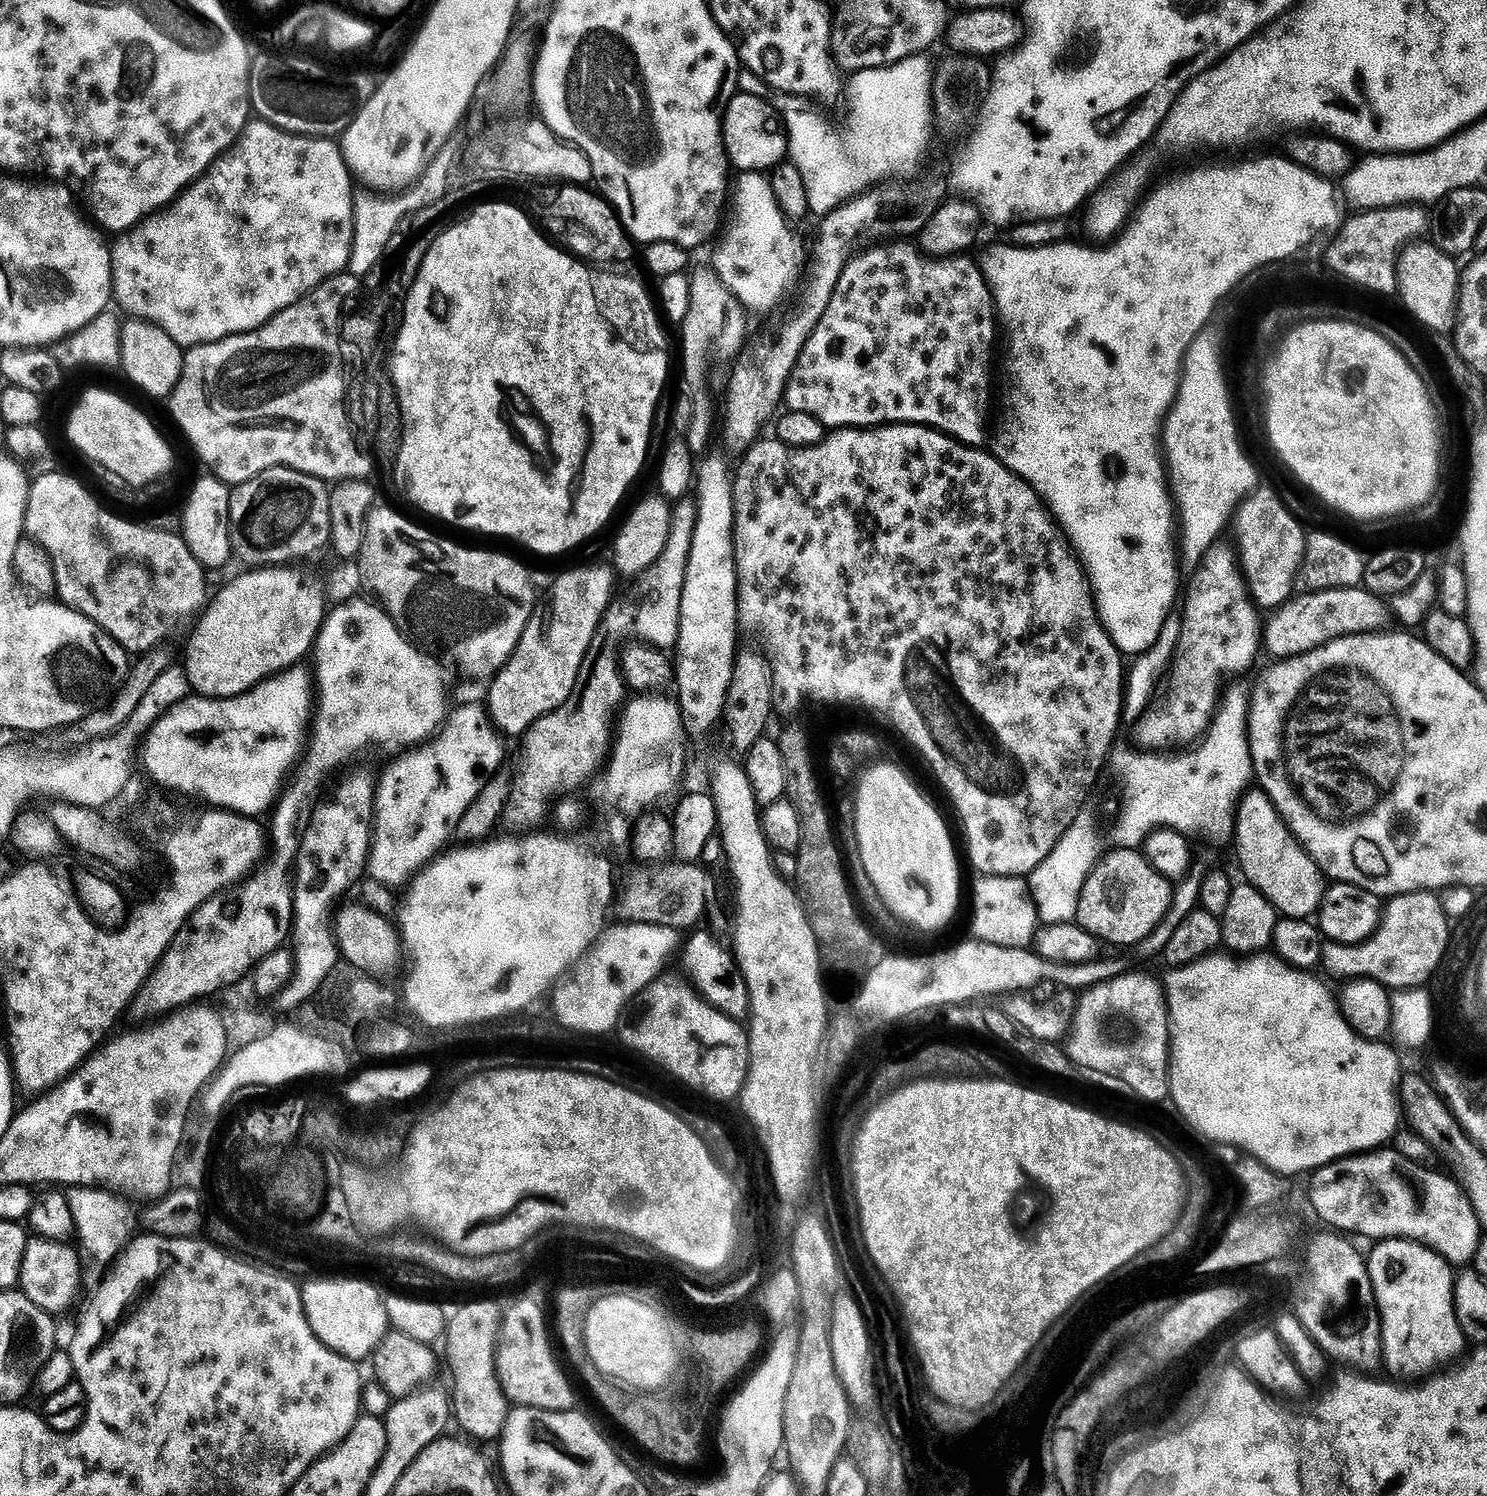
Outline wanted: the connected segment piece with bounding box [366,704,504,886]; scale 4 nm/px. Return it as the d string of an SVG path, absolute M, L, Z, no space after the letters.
M468 704L451 713L442 727L427 742L413 747L405 756L397 755L383 769L378 780L375 803L374 835L371 855L368 858L367 875L387 886L407 885L421 870L428 867L445 851L444 843L453 839L458 822L470 810L478 794L489 780L501 771L504 760L504 744L501 733L490 715L489 709Z

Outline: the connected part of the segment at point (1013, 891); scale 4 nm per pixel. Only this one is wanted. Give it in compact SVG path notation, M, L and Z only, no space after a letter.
M980 876L977 879L977 884L972 888L972 932L971 934L981 944L990 944L994 948L1025 948L1033 943L1034 935L1038 930L1038 915L1036 910L1036 904L1032 898L1031 892L1029 892L1029 881L1027 879L1018 876Z

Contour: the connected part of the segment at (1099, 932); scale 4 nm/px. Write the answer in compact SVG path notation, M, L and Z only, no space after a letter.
M1116 848L1102 855L1086 878L1074 920L1097 941L1133 946L1142 942L1166 918L1173 889L1173 881L1164 877L1143 851Z

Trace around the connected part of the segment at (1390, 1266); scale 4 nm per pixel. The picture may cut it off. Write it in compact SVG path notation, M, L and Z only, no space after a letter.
M1381 1240L1375 1247L1367 1253L1366 1263L1380 1312L1383 1363L1404 1376L1428 1376L1435 1368L1458 1359L1466 1349L1454 1306L1453 1265L1413 1240Z

